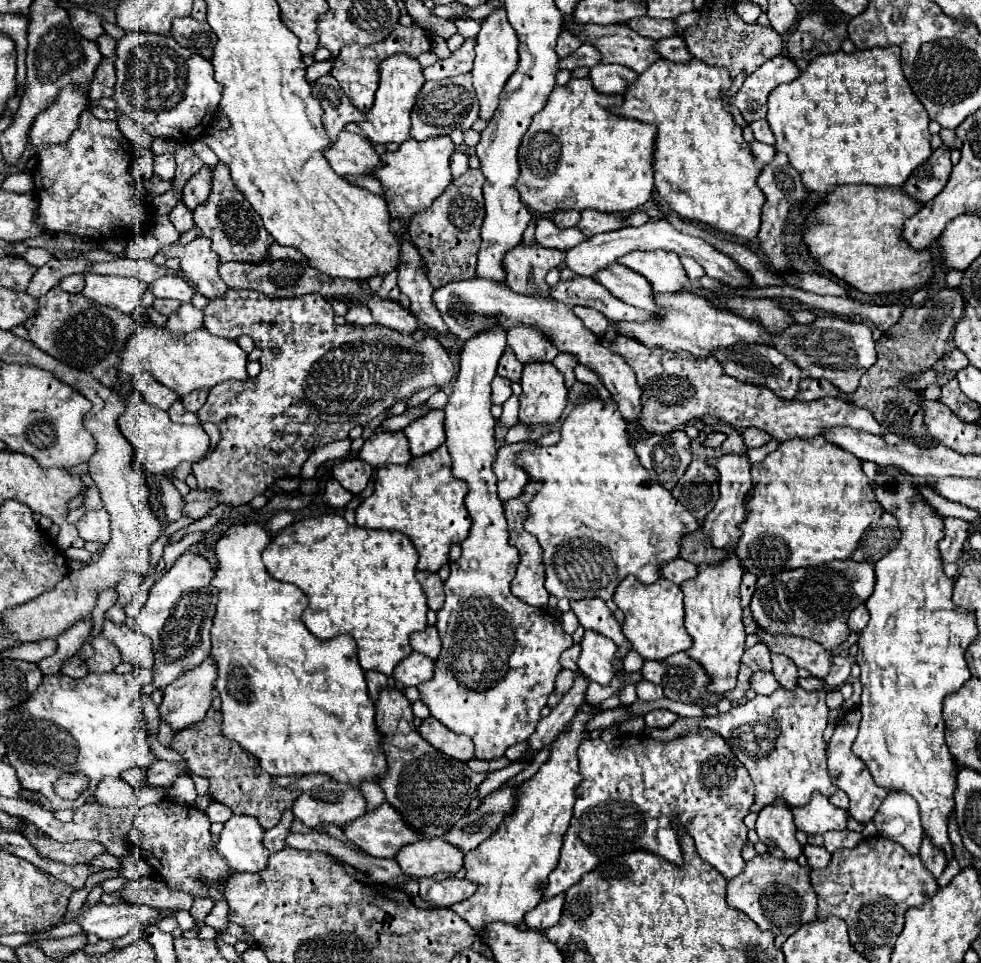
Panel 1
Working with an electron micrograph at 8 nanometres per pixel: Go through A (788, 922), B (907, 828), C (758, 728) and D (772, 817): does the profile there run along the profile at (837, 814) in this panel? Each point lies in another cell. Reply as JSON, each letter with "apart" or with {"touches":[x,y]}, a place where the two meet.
{"A":"apart","B":"apart","C":{"touches":[810,798]},"D":{"touches":[794,820]}}

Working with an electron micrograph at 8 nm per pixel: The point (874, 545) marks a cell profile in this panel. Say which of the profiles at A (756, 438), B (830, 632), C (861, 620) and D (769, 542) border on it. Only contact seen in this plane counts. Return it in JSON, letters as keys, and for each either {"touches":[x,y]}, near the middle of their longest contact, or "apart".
{"A":"apart","B":{"touches":[862,560]},"C":"apart","D":{"touches":[863,533]}}

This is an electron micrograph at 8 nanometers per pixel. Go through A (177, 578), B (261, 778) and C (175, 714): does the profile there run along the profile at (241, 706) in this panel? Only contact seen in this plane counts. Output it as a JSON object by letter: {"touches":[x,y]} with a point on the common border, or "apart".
{"A":{"touches":[215,610]},"B":{"touches":[231,739]},"C":{"touches":[217,673]}}

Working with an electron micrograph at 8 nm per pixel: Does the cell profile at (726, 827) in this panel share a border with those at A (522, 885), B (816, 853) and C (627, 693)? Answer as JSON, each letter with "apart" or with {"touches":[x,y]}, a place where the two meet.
{"A":{"touches":[571,815]},"B":"apart","C":"apart"}

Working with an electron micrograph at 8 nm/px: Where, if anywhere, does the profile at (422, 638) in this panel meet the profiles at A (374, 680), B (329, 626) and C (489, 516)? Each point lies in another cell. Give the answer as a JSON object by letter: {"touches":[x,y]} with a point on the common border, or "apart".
{"A":"apart","B":{"touches":[410,636]},"C":{"touches":[440,641]}}

